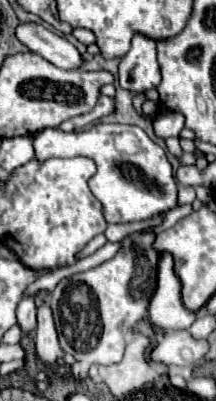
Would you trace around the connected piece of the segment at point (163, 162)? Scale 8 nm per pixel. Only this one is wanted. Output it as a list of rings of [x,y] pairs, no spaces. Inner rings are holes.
[[[94,124],[90,130],[80,132],[64,132],[60,128],[42,128],[40,132],[32,134],[34,158],[48,160],[48,158],[74,158],[86,156],[96,162],[96,174],[88,180],[92,194],[102,202],[104,218],[108,224],[126,224],[126,222],[140,222],[152,218],[154,214],[168,212],[176,206],[176,180],[172,174],[172,166],[166,158],[166,152],[148,138],[148,134],[138,126],[128,124]],[[130,162],[136,166],[142,176],[134,182],[120,174],[118,164]]]

